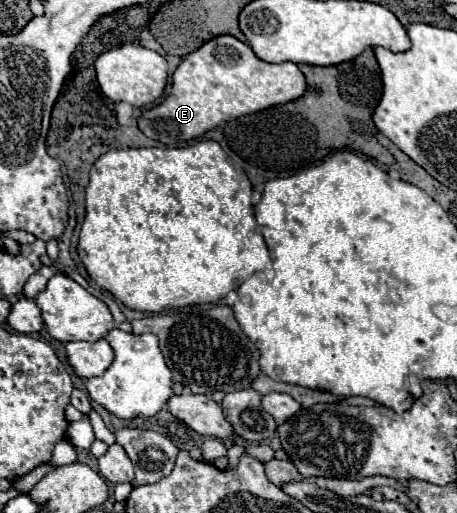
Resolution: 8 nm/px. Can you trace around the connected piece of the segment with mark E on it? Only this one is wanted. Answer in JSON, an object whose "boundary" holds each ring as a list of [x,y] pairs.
{"boundary":[[[218,35],[190,53],[176,67],[170,95],[160,105],[142,111],[138,117],[138,129],[154,141],[178,145],[204,135],[224,121],[294,101],[302,97],[304,89],[306,81],[296,63],[266,63],[236,37]]]}

